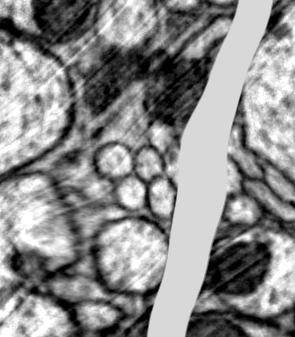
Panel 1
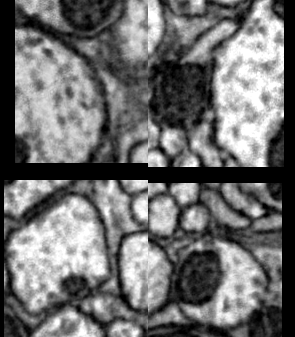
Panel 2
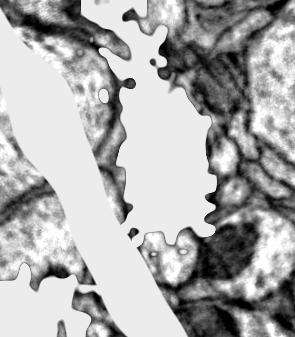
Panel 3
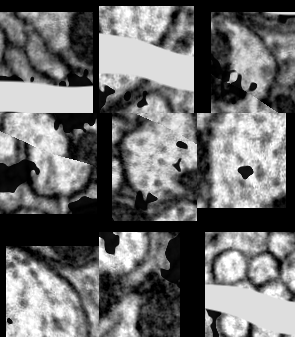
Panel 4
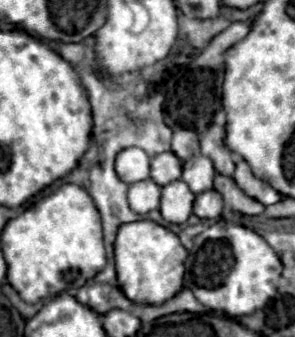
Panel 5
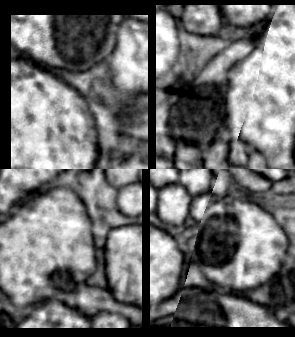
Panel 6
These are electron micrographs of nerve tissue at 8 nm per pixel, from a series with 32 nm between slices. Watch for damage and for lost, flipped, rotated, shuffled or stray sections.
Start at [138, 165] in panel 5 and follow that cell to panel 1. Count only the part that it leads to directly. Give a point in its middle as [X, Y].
[116, 161]

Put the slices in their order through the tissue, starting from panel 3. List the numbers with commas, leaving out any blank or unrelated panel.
3, 1, 4, 6, 2, 5

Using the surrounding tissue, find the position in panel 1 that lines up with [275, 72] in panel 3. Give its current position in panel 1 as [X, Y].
[267, 85]

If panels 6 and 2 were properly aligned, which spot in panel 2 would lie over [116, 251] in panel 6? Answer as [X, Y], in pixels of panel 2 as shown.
[130, 258]

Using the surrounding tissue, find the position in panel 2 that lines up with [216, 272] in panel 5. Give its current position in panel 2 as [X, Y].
[202, 286]

